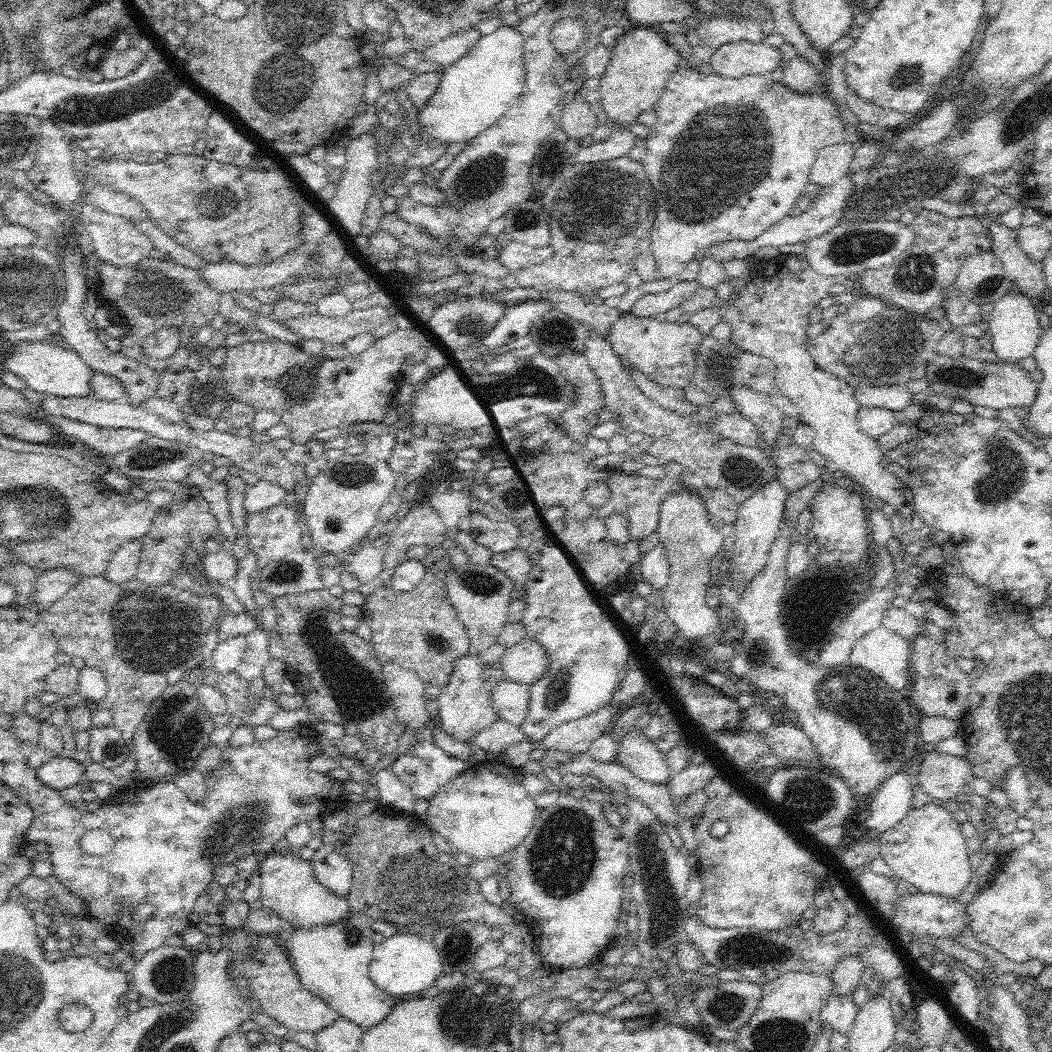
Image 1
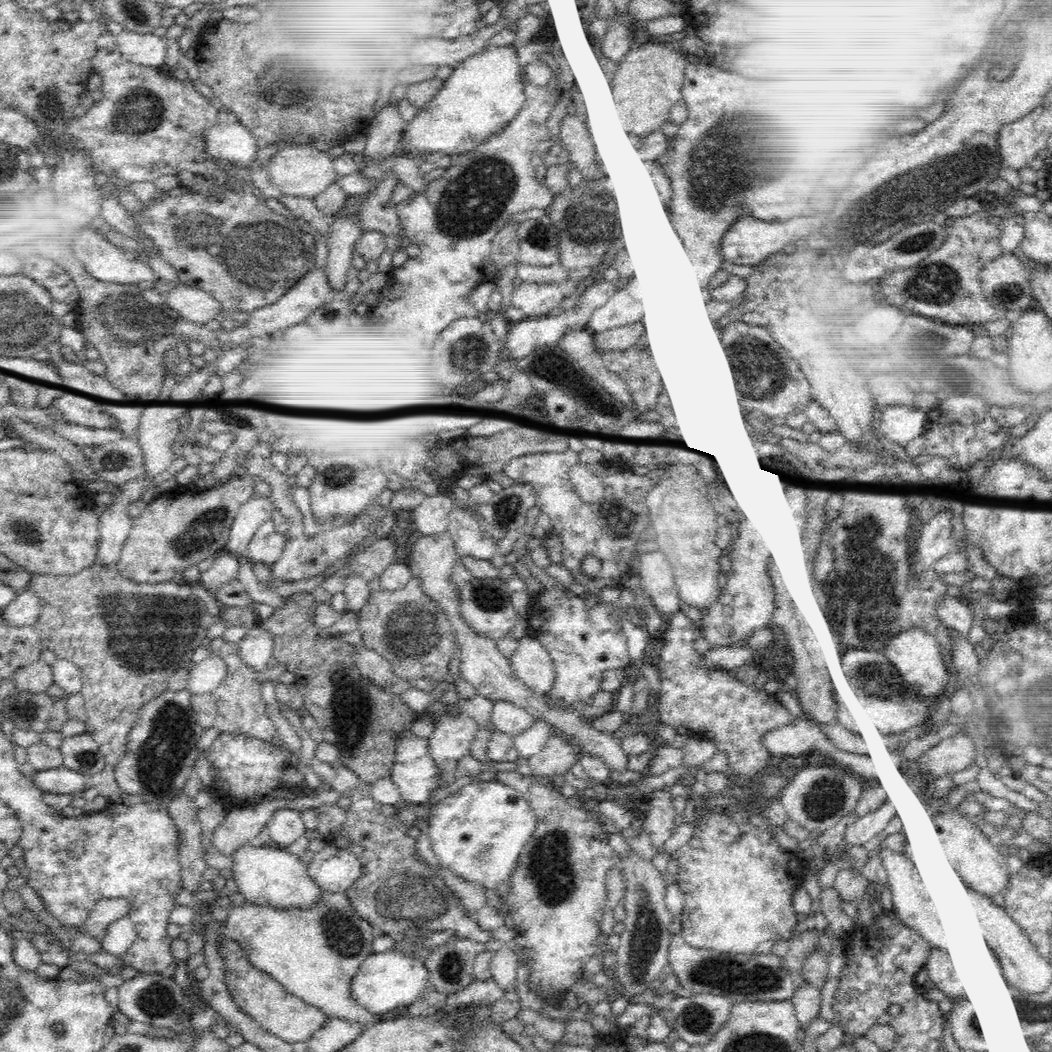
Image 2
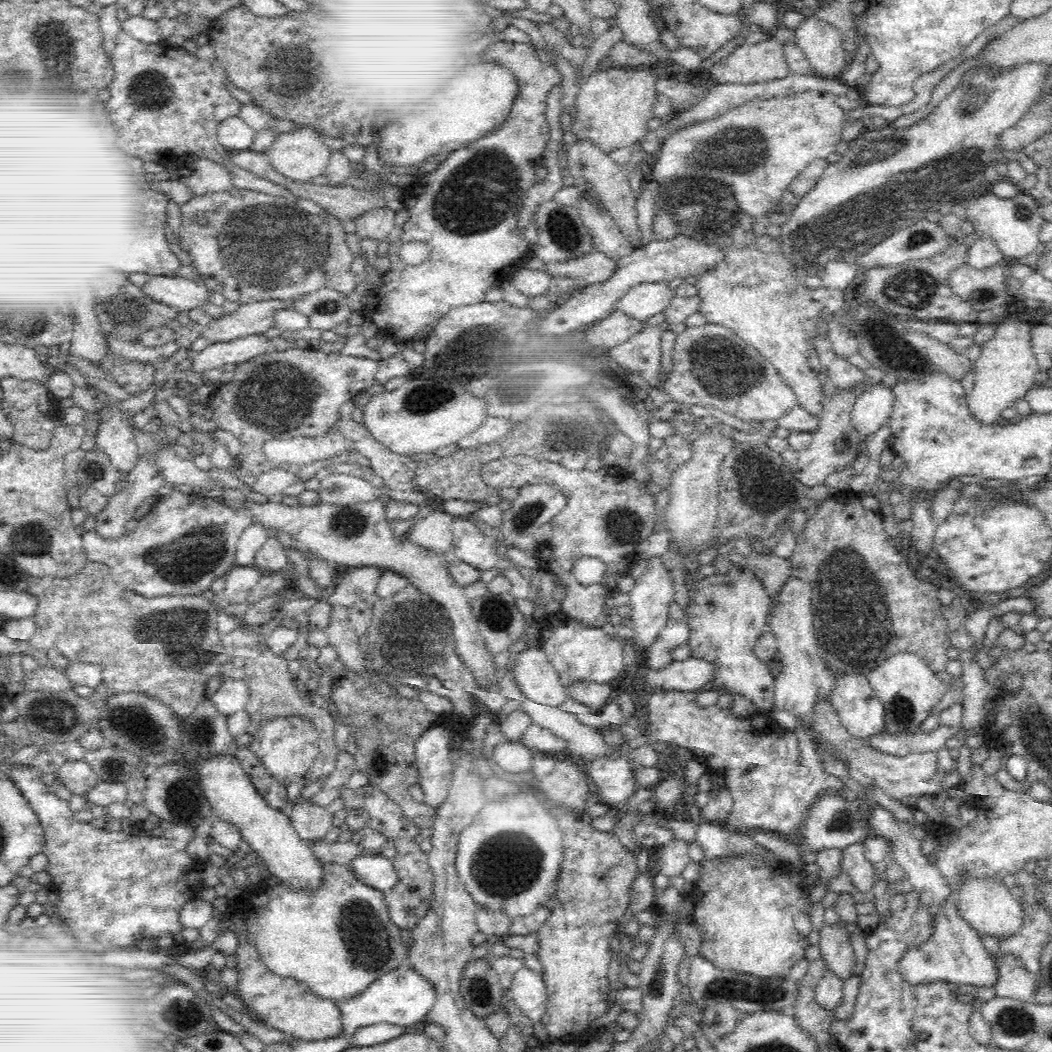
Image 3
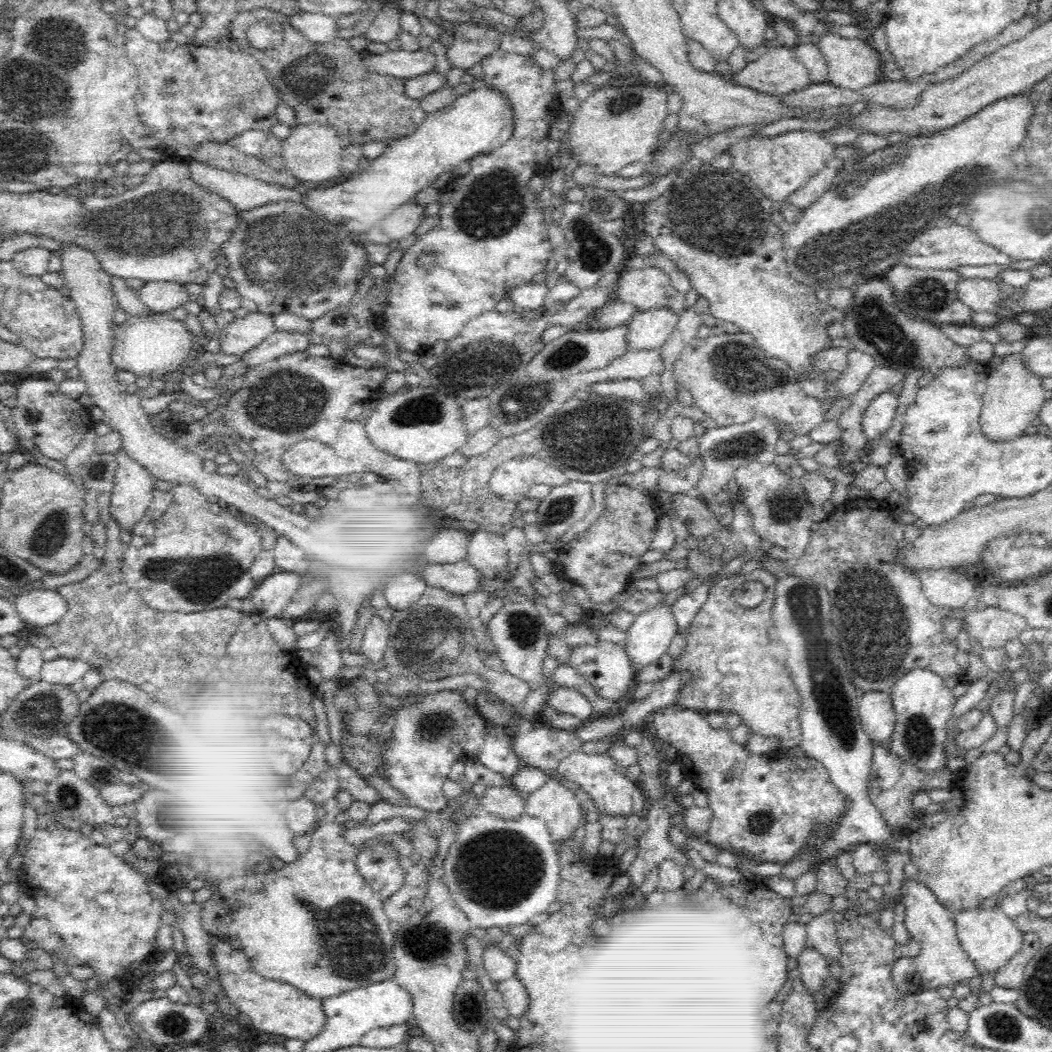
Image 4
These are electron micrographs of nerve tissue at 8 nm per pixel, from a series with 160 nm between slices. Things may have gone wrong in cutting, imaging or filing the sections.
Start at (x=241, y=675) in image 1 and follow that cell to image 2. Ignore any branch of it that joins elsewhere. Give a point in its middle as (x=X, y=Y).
(x=255, y=650)

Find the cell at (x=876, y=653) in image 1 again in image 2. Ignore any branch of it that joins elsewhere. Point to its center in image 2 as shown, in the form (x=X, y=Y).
(x=923, y=667)

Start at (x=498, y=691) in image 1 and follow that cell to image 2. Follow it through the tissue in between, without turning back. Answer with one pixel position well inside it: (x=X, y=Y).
(x=508, y=718)

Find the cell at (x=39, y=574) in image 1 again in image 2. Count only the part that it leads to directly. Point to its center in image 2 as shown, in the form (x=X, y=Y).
(x=25, y=609)

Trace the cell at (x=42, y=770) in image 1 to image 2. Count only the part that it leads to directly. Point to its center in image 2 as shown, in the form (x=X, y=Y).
(x=61, y=780)

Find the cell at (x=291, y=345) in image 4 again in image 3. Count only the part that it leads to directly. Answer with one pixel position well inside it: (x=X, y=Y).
(x=236, y=352)

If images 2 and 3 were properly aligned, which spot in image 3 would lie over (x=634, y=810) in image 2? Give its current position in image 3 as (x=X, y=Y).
(x=648, y=817)

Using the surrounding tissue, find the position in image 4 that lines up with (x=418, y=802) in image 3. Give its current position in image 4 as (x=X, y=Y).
(x=406, y=800)

